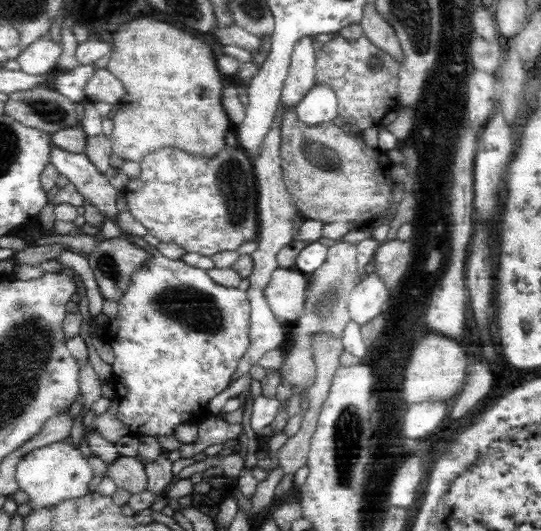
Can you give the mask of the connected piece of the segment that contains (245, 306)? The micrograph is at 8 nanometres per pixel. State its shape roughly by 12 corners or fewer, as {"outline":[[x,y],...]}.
{"outline":[[148,253],[103,339],[132,436],[202,414],[249,347],[247,292]]}

